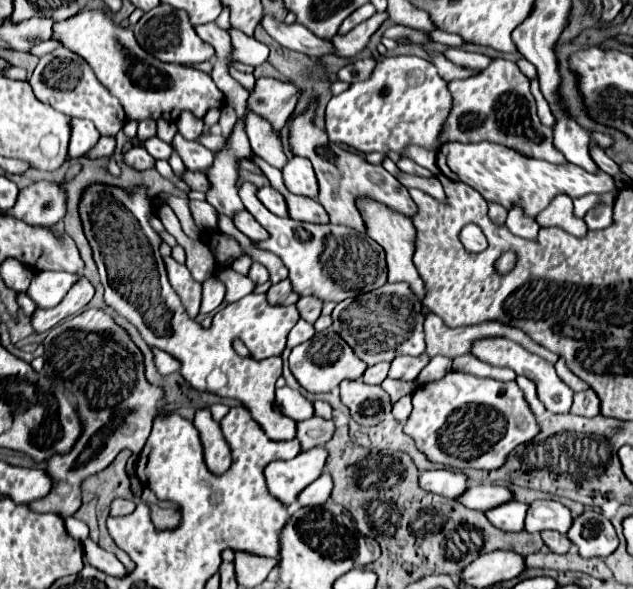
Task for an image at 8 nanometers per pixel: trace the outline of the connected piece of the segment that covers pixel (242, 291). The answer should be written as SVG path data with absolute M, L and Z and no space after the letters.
M223 269L223 271L217 271L215 275L225 283L225 305L243 299L245 295L253 293L253 289L255 289L255 285L253 285L251 279L235 273L233 269Z

